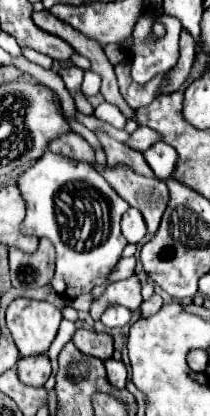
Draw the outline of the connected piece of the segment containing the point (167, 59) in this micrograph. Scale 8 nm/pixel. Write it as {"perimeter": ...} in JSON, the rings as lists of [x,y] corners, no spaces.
{"perimeter":[[[145,16],[135,24],[135,32],[131,34],[133,44],[129,46],[129,60],[131,60],[131,78],[137,84],[149,82],[155,74],[171,70],[179,60],[179,32],[181,24],[173,16],[157,16],[165,26],[167,34],[161,40],[151,40],[151,26],[153,16]]]}

